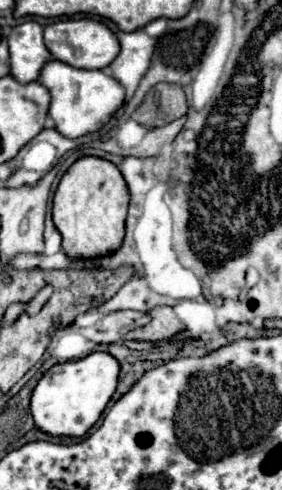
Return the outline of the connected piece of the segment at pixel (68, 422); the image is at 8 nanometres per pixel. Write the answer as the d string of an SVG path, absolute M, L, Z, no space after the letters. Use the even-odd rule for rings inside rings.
M94 352L82 360L72 360L52 366L36 384L30 398L30 412L34 426L50 436L84 436L100 418L106 404L110 402L118 384L120 364L106 352Z

